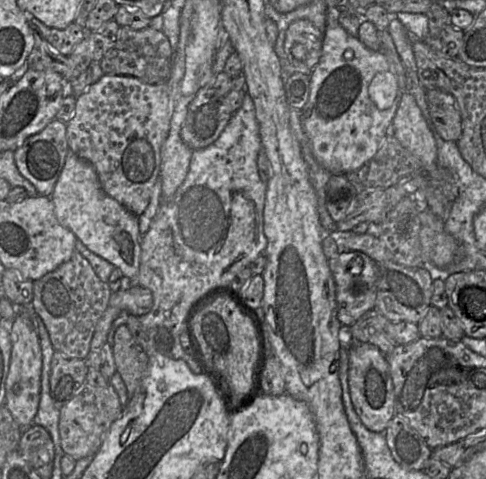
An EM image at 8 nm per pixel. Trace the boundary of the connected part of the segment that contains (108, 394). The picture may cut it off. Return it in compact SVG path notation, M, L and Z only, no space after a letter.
M84 383L80 390L60 409L58 430L64 453L75 461L94 456L111 425L122 414L123 407L113 387L94 387Z

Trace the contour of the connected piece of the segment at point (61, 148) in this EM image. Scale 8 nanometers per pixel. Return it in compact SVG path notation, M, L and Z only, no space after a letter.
M54 119L42 131L28 137L14 150L14 159L20 174L36 188L38 194L50 197L64 167L68 151L66 124Z

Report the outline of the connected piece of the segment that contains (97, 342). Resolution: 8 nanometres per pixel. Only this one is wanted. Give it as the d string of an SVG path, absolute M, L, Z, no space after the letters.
M132 285L128 289L119 289L116 292L112 292L107 308L99 319L95 332L93 334L90 343L90 352L98 351L106 342L109 330L113 321L121 314L121 312L128 312L129 314L140 317L150 312L153 305L153 295L152 292L140 285Z

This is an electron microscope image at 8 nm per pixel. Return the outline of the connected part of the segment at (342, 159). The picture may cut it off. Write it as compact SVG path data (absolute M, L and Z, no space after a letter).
M327 6L322 54L310 74L309 98L301 109L301 124L310 141L312 154L316 162L331 174L346 174L374 157L385 138L391 134L392 121L403 93L398 87L397 96L387 109L379 110L371 101L368 90L374 76L386 71L395 75L395 68L390 66L381 50L371 50L358 37L347 33L339 23L340 8Z

